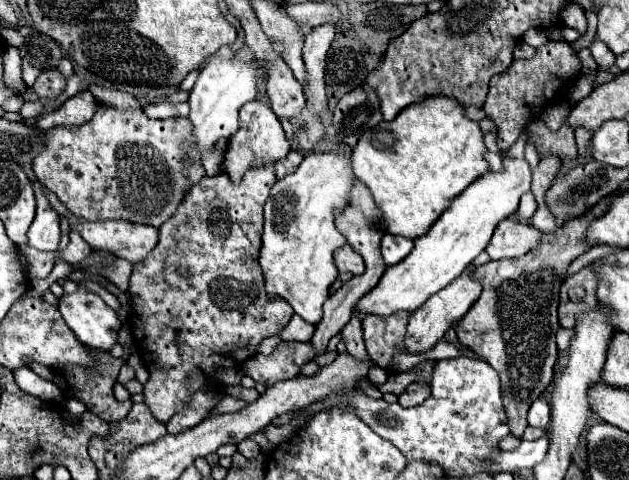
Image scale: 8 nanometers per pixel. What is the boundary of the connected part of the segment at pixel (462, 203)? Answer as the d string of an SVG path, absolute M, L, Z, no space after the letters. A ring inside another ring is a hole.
M505 155L503 165L505 169L501 173L489 171L469 185L431 225L431 229L413 241L413 251L401 263L385 269L381 281L365 297L361 297L353 311L379 317L387 317L395 311L411 313L439 289L457 279L487 247L497 223L507 219L519 207L519 197L531 189L531 169L525 159L511 159Z

